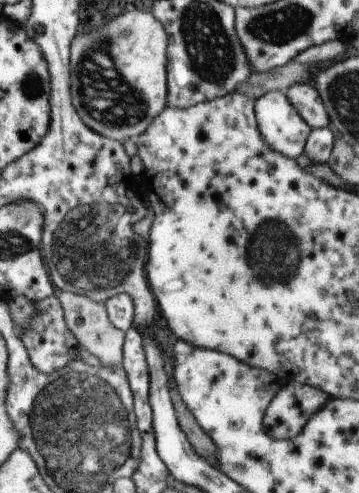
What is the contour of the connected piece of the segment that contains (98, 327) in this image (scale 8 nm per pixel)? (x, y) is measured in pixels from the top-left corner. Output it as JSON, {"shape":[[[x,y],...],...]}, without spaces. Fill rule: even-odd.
{"shape":[[[61,292],[58,296],[66,313],[68,329],[78,338],[79,347],[98,358],[102,367],[122,366],[125,332],[112,325],[105,304],[72,292]]]}

